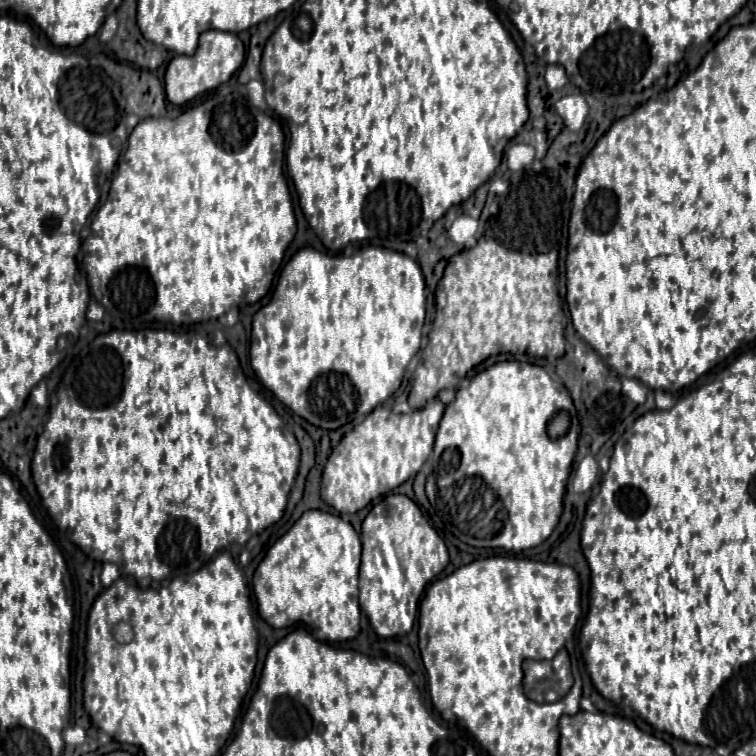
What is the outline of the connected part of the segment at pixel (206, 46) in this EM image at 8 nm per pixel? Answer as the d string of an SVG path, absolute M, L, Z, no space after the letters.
M220 30L204 32L200 36L200 44L194 56L174 56L170 60L164 78L168 102L174 106L184 106L194 98L198 98L200 94L218 88L220 84L232 78L232 74L242 66L242 62L244 62L244 44L236 34Z

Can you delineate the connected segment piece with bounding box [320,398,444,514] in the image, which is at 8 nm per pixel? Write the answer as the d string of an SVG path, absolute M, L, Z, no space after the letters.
M438 398L410 414L394 414L382 406L376 408L362 424L350 430L328 456L320 484L322 500L340 514L352 514L414 478L432 452L442 414L444 404Z

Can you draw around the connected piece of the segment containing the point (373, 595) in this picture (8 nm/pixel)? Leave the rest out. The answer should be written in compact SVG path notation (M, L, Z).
M402 494L384 496L362 522L360 608L382 638L404 636L412 630L426 586L446 568L444 540L426 522L420 508Z

